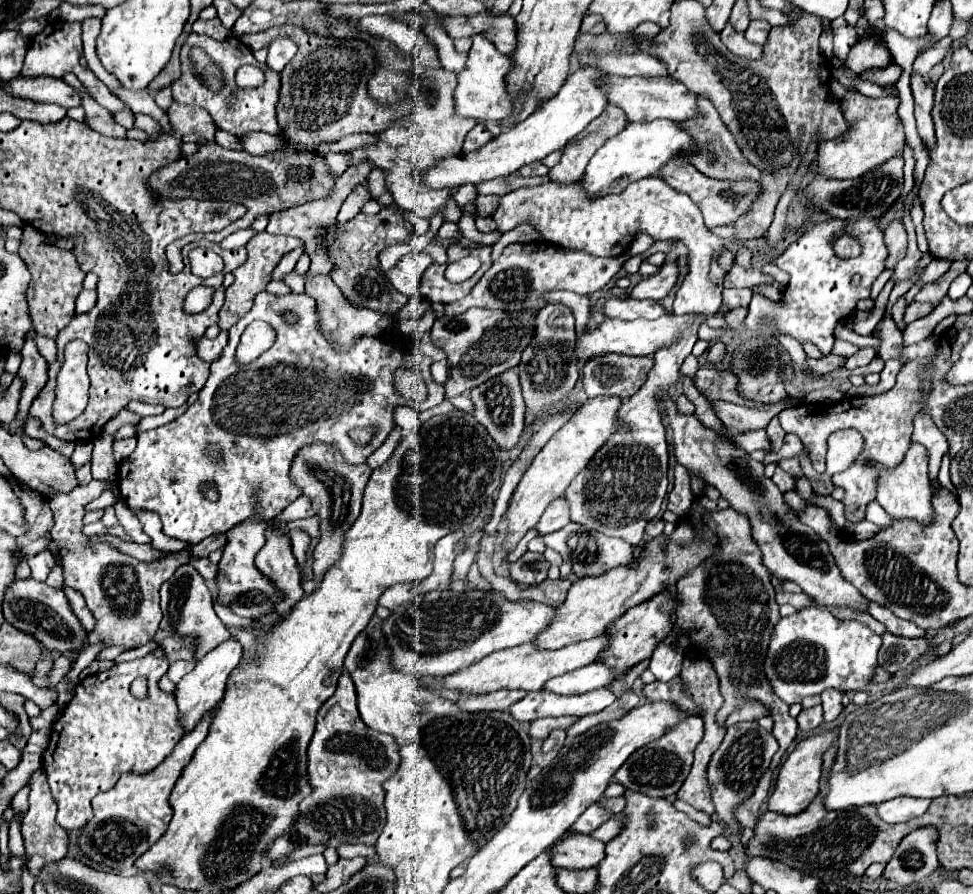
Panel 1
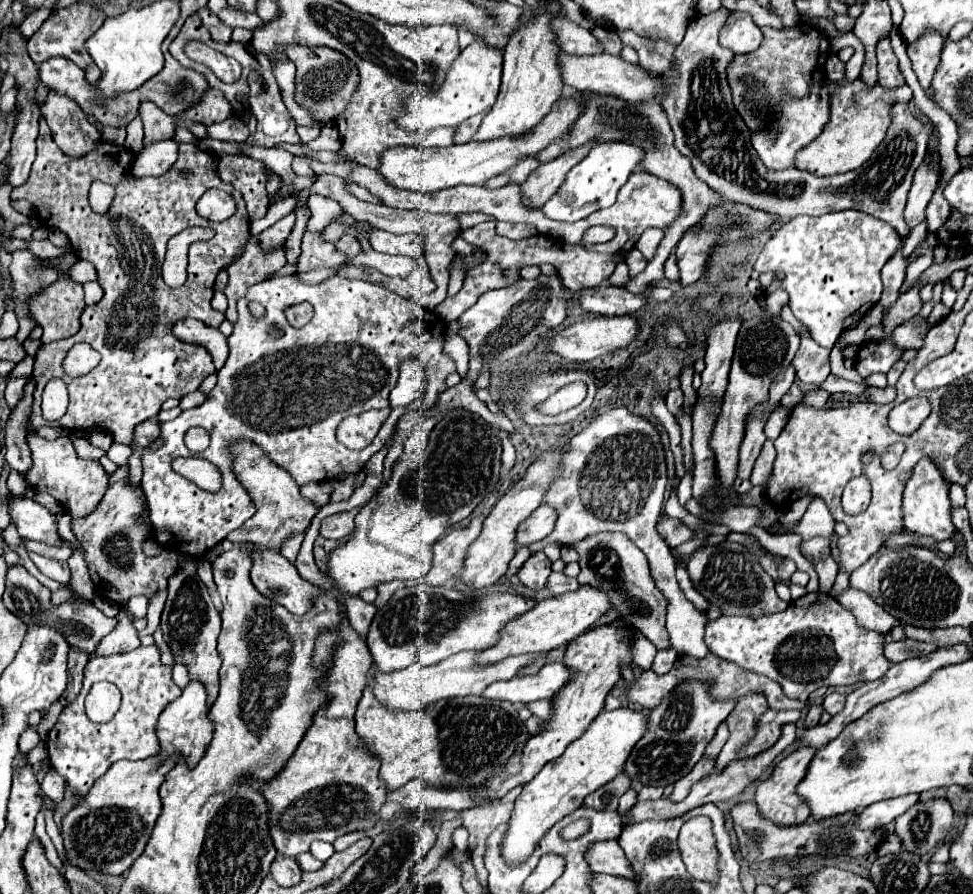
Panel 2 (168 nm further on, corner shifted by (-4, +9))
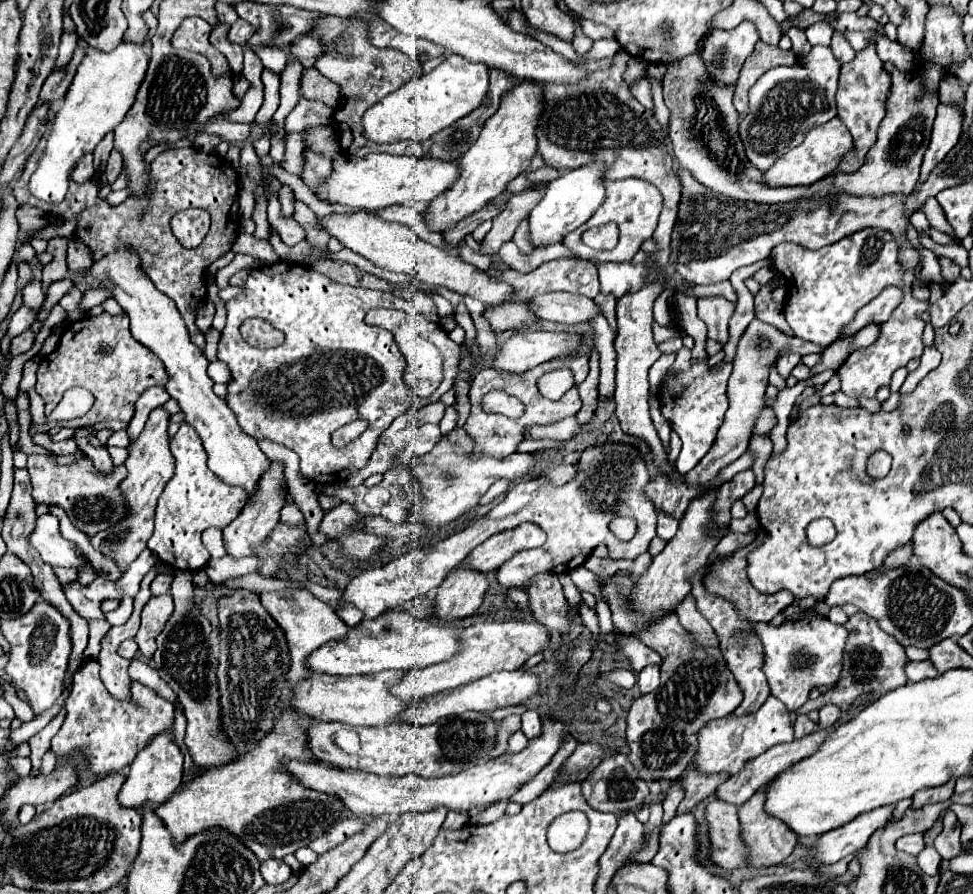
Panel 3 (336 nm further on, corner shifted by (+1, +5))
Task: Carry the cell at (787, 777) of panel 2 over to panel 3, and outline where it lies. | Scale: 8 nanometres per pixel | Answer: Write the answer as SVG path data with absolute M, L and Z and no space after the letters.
M763 787L761 791L755 791L757 795L753 795L749 801L745 801L741 807L739 807L739 821L741 821L741 837L743 841L747 843L749 847L749 867L769 867L769 865L775 865L775 863L781 863L791 851L793 847L797 845L797 835L793 831L789 831L789 827L769 815L765 811L765 797L767 797L767 787Z

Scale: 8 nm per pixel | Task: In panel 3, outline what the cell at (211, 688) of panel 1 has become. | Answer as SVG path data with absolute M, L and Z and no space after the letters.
M167 729L159 735L153 735L147 741L147 745L137 753L135 761L129 767L123 789L119 793L119 803L125 807L141 807L149 799L161 805L165 803L165 799L173 795L173 791L177 791L181 779L183 779L183 751L173 737L173 729Z

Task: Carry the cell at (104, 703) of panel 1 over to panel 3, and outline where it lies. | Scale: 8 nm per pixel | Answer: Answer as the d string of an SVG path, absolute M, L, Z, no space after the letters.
M85 661L73 675L71 693L67 697L67 717L59 733L51 739L51 751L63 759L81 755L87 761L87 769L95 775L107 775L123 771L133 763L137 751L167 723L173 723L173 705L159 697L153 689L131 681L129 699L119 701L109 695L99 679L99 661Z

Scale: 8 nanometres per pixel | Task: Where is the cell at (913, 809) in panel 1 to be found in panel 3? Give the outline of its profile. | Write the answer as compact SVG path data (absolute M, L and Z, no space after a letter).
M877 807L877 811L869 811L869 815L859 815L853 823L845 827L837 827L827 831L813 845L813 857L821 863L835 863L857 849L863 849L869 837L883 827L893 815L893 807Z

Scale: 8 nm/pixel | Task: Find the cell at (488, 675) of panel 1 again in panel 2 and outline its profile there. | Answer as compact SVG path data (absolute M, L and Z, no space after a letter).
M462 651L458 655L452 655L444 659L442 663L434 663L430 667L422 667L420 663L412 663L410 667L402 671L392 671L392 673L374 673L372 675L372 693L382 703L382 707L390 711L422 711L428 705L436 703L438 699L452 699L452 697L466 697L466 695L480 695L490 683L502 681L502 679L512 679L520 667L530 665L536 661L540 655L518 655L518 657L508 657L496 665L482 667L476 665L476 655L478 651Z

